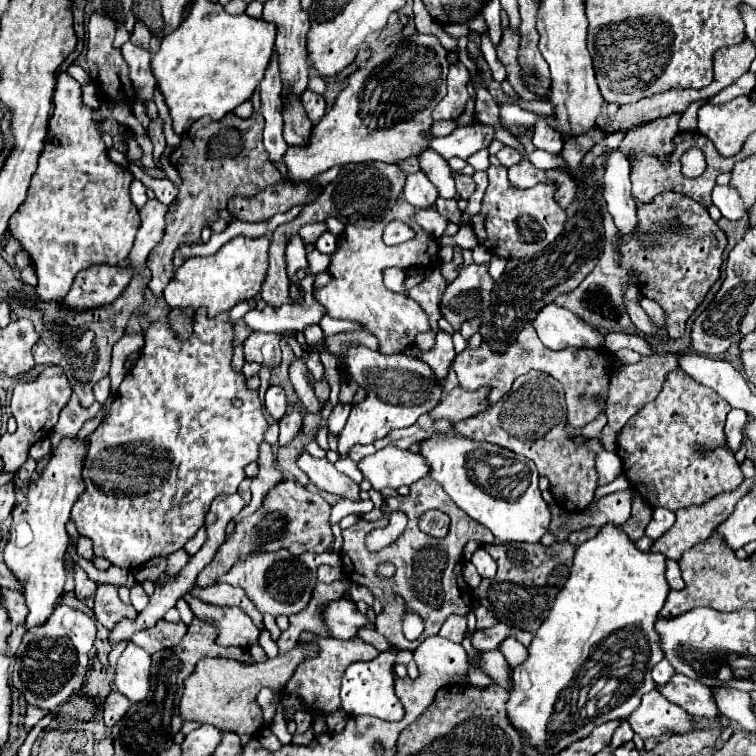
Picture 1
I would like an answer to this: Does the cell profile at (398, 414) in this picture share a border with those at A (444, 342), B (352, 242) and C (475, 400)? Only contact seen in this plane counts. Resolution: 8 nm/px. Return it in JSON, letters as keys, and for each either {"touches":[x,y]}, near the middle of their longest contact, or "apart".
{"A":{"touches":[425,362]},"B":{"touches":[388,353]},"C":{"touches":[438,404]}}

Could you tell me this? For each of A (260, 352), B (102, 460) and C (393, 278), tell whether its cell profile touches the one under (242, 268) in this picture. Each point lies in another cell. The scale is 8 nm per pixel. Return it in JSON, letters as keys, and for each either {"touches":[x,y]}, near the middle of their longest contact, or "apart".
{"A":"apart","B":{"touches":[215,315]},"C":"apart"}

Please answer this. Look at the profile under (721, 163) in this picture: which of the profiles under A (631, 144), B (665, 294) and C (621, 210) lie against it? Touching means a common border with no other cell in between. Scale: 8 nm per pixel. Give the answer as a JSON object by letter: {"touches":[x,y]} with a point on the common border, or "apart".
{"A":{"touches":[656,155]},"B":{"touches":[675,192]},"C":{"touches":[630,179]}}

